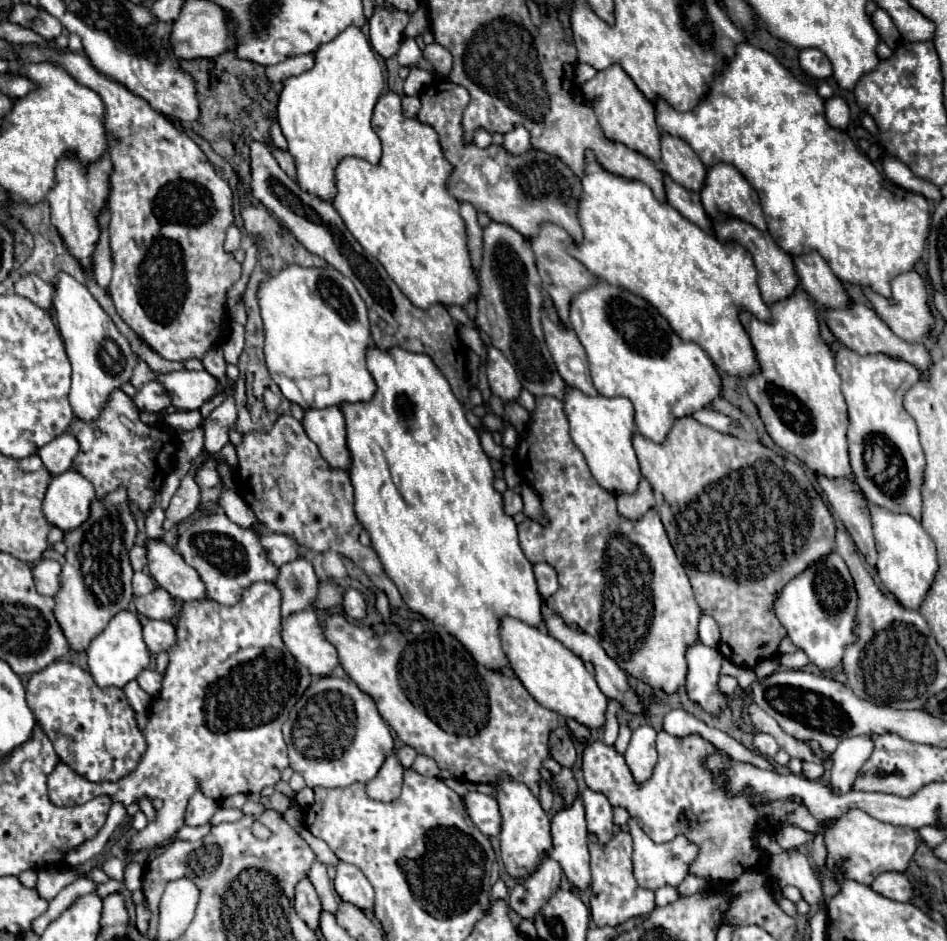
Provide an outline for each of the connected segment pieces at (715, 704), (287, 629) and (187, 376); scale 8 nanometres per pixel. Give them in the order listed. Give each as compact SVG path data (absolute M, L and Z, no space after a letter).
M694 642L686 650L688 674L686 694L692 702L700 704L708 714L720 714L726 708L726 696L718 690L718 676L722 654L718 648L710 648L702 642Z
M314 610L294 612L280 622L286 650L316 676L328 676L338 666L336 648L322 636Z
M166 372L156 374L156 382L164 386L170 396L170 404L178 410L198 410L216 392L216 378L208 372Z

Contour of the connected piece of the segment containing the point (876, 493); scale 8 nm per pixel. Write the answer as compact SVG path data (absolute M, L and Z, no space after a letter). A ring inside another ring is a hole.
M840 346L836 352L838 374L842 378L842 394L848 404L848 452L850 468L864 496L878 506L884 506L892 512L906 512L920 520L922 512L922 474L924 474L924 452L918 440L918 430L914 418L904 410L902 400L904 392L920 380L920 370L900 358L886 354L858 356L854 350ZM870 434L884 434L894 448L900 452L900 462L888 462L880 474L870 474L864 464L864 438Z

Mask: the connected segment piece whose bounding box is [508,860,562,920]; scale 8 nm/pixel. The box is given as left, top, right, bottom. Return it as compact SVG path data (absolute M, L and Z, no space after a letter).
M554 860L540 864L536 874L528 878L522 886L514 886L510 892L508 906L526 920L534 920L534 914L550 900L550 896L560 886L562 868Z

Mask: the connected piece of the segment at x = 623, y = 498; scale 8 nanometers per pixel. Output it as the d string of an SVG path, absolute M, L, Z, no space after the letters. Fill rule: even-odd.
M636 490L632 494L618 494L618 512L630 520L642 518L650 508L654 508L654 494L650 490Z

